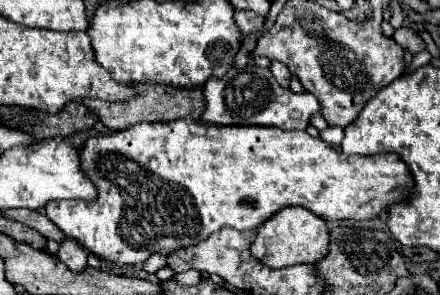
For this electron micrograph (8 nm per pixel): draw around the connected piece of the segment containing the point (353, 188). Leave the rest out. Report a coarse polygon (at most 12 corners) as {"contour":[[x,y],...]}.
{"contour":[[139,123],[91,137],[95,201],[47,217],[141,265],[299,205],[407,201],[397,153],[307,131]]}

